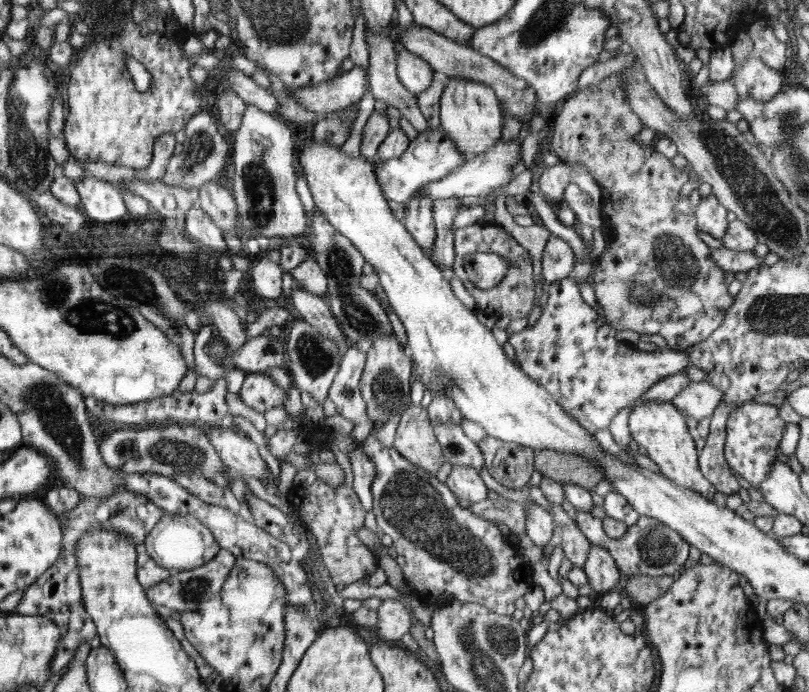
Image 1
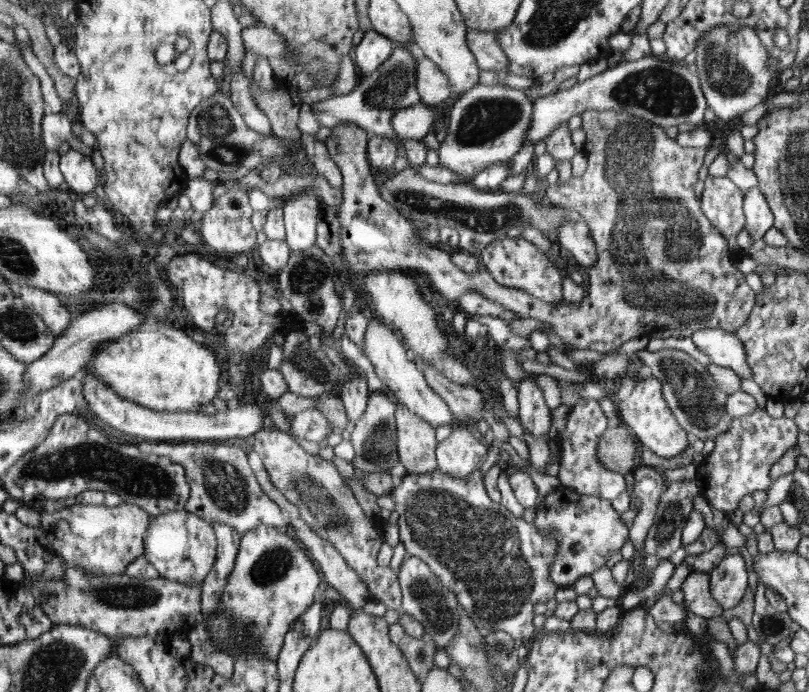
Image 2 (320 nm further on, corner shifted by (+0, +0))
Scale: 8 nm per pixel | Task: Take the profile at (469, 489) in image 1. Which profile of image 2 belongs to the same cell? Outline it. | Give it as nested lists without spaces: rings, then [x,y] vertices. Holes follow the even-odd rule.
[[[452,428],[448,438],[436,449],[440,471],[456,478],[466,478],[480,468],[486,460],[486,444],[482,446],[470,432],[470,428]]]

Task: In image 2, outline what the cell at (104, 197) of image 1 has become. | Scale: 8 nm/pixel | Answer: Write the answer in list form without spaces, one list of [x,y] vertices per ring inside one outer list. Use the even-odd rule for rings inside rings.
[[[75,149],[60,156],[60,171],[64,176],[66,189],[78,195],[95,195],[97,170],[92,160]]]

